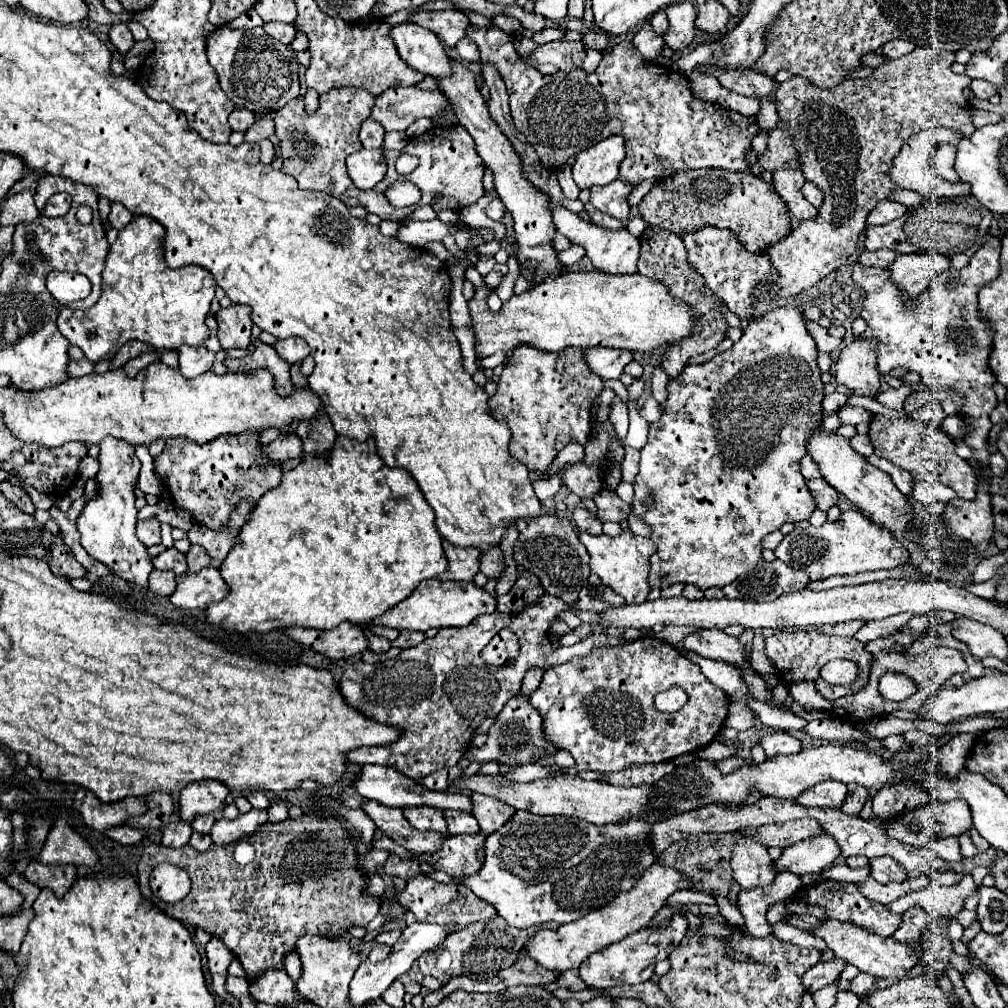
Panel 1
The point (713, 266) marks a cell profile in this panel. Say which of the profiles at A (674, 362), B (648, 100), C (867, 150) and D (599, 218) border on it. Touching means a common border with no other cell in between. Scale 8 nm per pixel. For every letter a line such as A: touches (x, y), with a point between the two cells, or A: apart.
A: touches (701, 274)
B: apart
C: touches (768, 280)
D: apart

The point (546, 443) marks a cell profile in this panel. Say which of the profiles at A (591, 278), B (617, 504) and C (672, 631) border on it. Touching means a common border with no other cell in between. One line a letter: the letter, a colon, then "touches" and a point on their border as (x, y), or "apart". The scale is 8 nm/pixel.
A: touches (546, 350)
B: apart
C: apart

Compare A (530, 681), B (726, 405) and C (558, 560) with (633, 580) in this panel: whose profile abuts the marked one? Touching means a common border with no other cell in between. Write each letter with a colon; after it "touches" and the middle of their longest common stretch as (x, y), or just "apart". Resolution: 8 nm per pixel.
A: apart
B: touches (649, 561)
C: touches (587, 552)

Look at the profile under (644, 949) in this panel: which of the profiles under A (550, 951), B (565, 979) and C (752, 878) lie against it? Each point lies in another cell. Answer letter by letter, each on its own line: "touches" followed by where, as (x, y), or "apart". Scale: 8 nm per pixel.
A: touches (623, 937)
B: touches (582, 978)
C: apart

